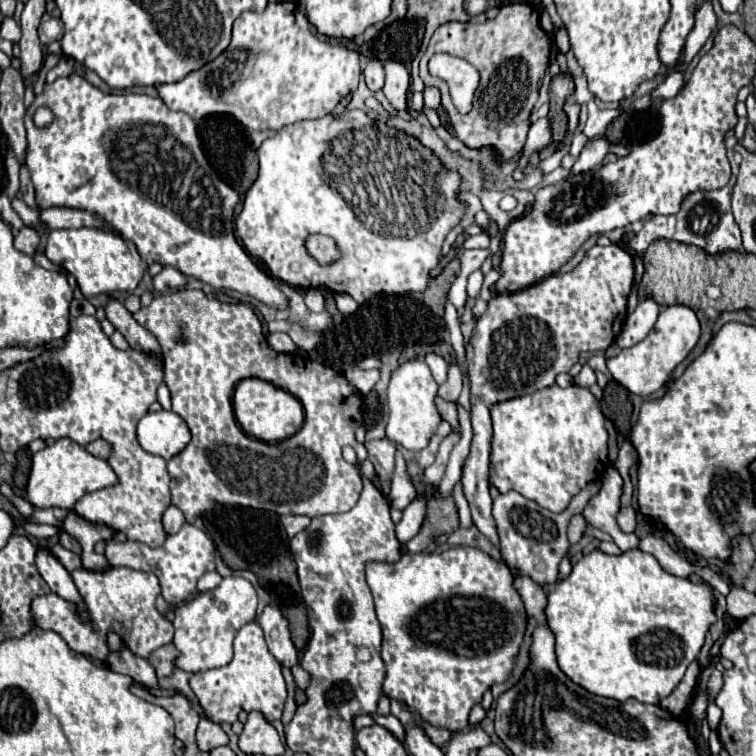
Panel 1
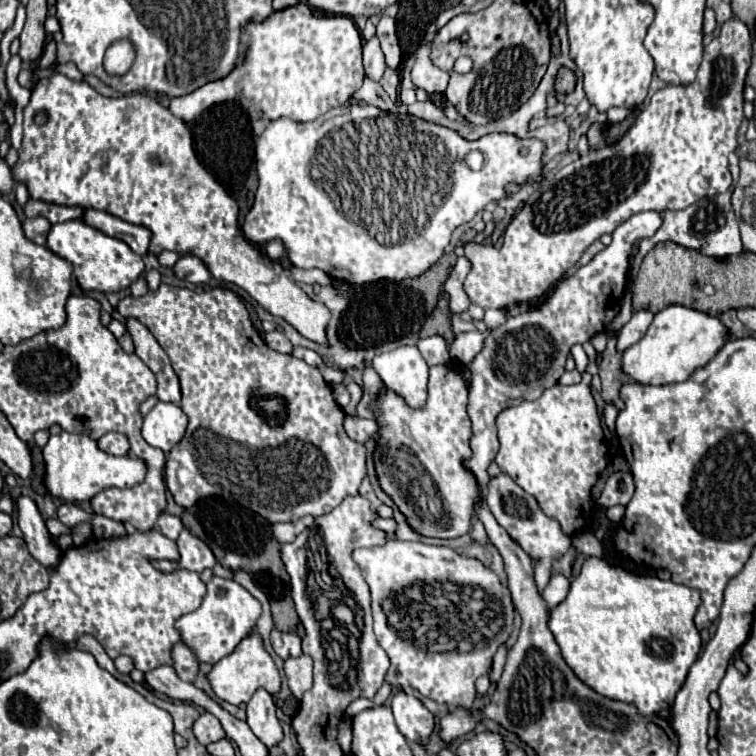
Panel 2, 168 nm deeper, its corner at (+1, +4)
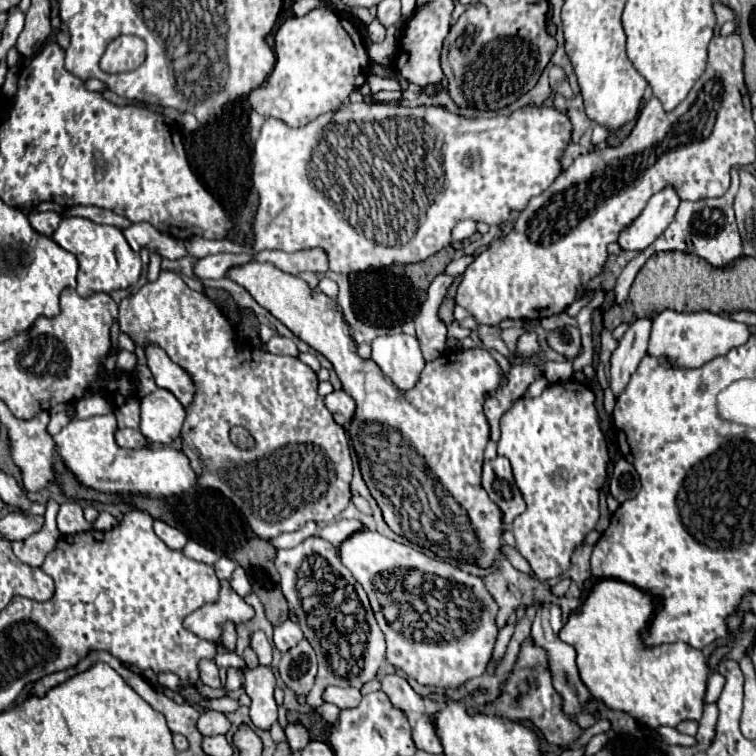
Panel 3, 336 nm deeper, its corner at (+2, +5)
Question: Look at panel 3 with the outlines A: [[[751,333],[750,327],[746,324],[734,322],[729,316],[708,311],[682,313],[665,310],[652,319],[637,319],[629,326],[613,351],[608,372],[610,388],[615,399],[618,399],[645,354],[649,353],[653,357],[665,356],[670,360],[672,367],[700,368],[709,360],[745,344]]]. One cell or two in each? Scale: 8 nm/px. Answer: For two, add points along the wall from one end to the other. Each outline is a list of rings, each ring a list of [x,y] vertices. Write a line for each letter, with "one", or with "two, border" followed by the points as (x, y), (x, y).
A: two, border (652, 319), (647, 342), (647, 353)

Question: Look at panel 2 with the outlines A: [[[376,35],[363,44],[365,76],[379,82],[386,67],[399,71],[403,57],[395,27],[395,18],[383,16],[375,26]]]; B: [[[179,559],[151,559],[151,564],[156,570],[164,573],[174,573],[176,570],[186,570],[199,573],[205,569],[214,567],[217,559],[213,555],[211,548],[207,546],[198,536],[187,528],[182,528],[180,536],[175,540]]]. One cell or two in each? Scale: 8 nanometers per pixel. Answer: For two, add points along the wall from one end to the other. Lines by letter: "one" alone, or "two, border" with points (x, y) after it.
A: two, border (375, 35), (382, 51), (387, 66)
B: one

